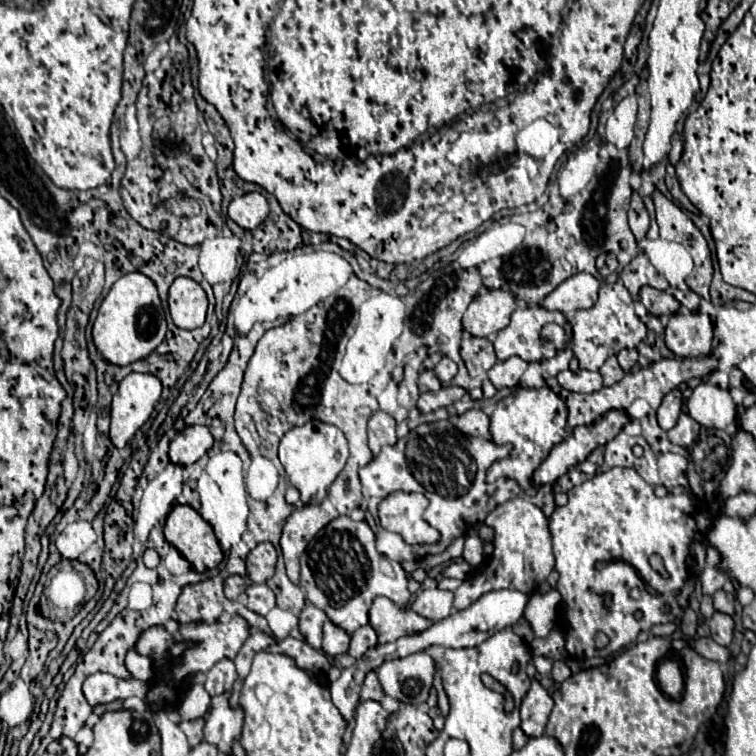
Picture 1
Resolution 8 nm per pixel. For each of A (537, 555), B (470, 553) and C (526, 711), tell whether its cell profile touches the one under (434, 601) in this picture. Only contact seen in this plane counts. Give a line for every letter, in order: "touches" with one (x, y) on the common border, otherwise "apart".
A: touches (452, 601)
B: apart
C: apart

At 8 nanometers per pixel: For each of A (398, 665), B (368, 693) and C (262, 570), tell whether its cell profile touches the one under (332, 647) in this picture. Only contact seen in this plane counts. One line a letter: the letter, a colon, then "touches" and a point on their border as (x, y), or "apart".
A: apart
B: apart
C: apart

